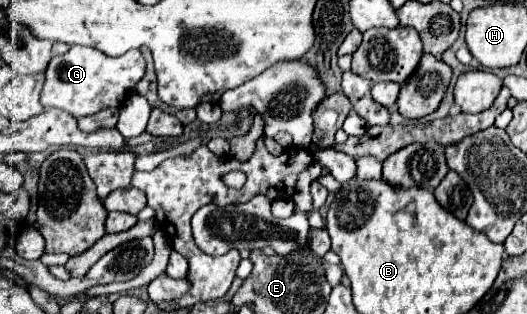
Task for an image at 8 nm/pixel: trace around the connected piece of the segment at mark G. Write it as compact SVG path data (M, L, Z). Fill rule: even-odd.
M72 46L66 54L54 56L46 68L46 82L40 92L40 104L44 108L60 108L74 118L90 116L106 106L120 106L128 90L144 76L144 56L140 50L128 50L122 56L106 56L94 48Z

